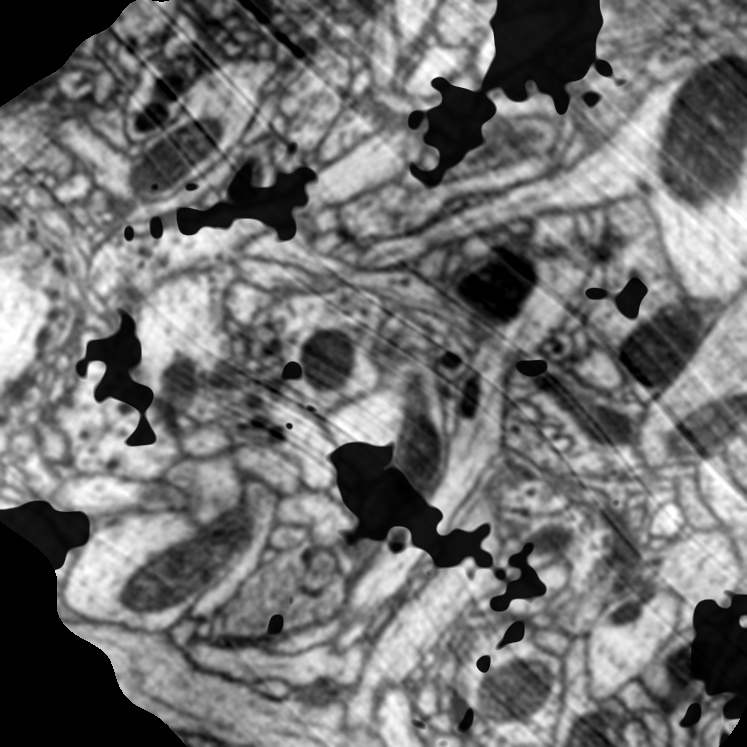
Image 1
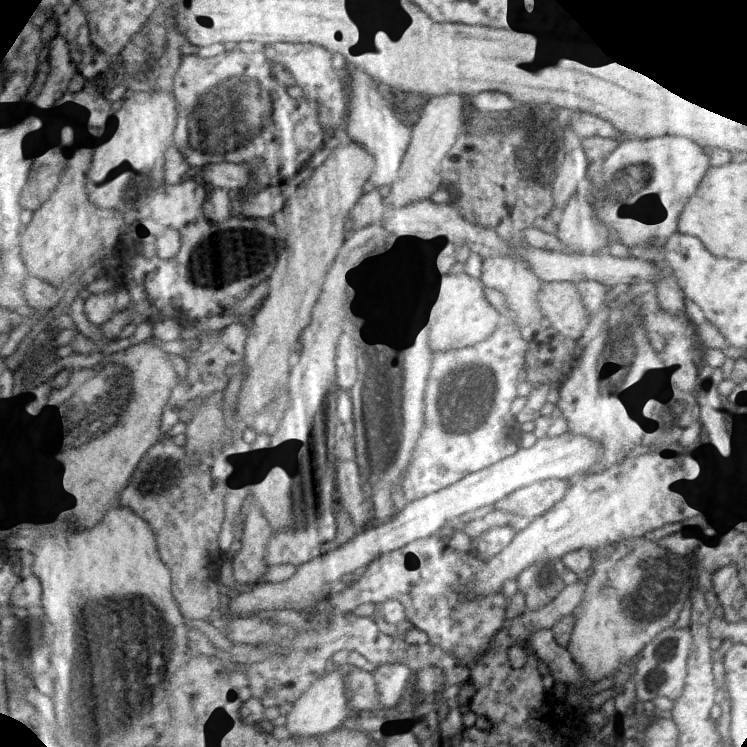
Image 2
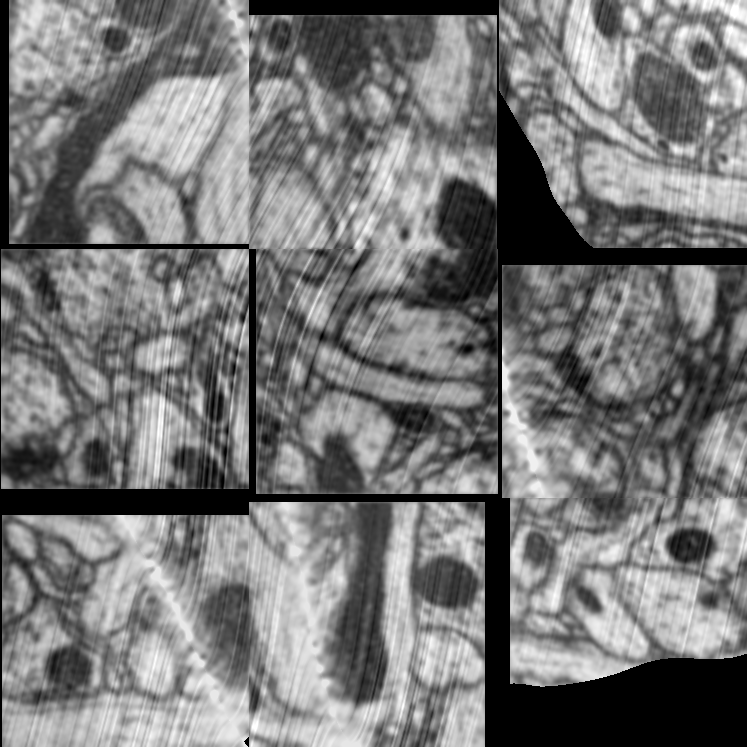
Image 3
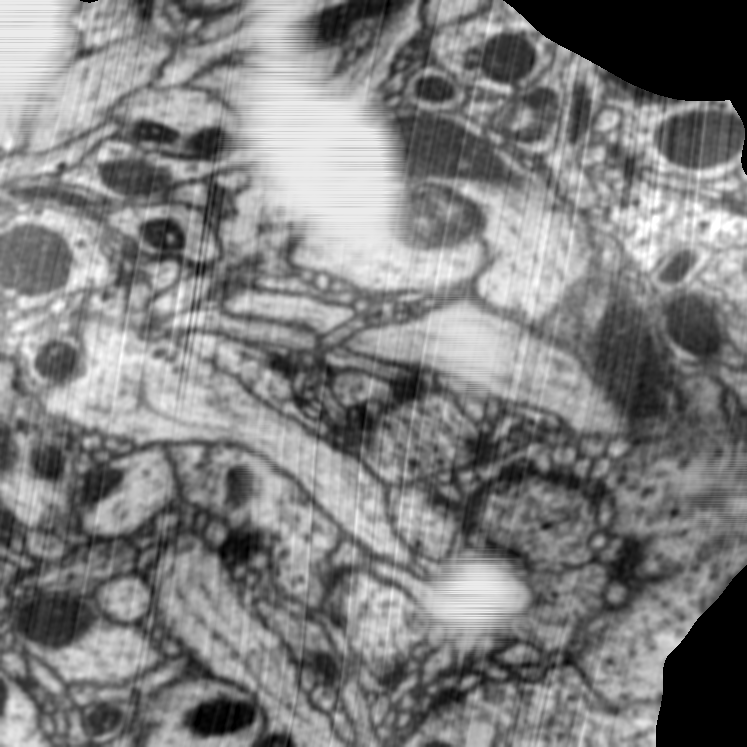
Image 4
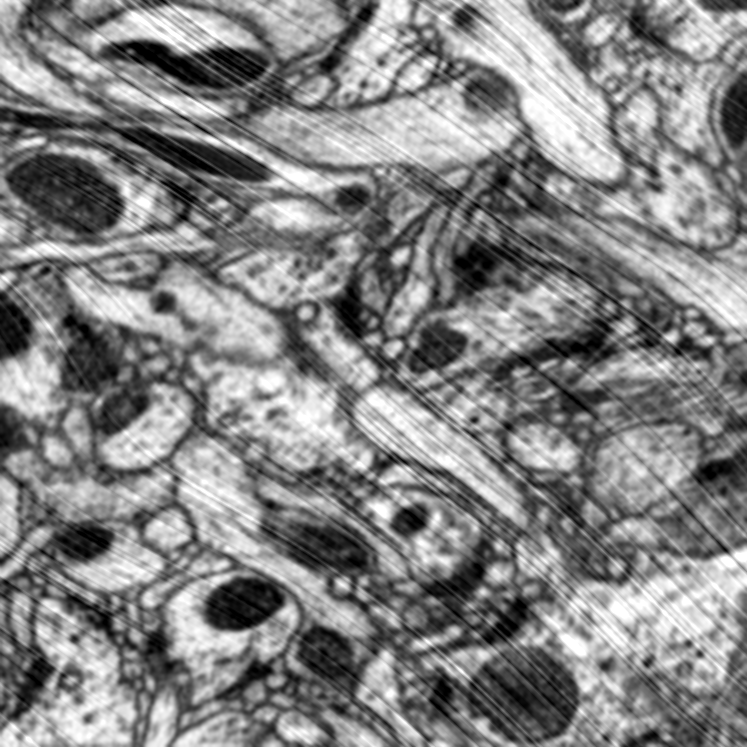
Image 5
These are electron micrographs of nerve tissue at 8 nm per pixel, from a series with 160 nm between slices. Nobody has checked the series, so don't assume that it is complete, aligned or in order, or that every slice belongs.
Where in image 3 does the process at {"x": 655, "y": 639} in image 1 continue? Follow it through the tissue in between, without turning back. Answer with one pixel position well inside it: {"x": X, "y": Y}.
{"x": 591, "y": 47}

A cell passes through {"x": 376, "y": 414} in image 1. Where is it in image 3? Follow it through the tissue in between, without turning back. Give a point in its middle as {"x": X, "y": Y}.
{"x": 445, "y": 657}

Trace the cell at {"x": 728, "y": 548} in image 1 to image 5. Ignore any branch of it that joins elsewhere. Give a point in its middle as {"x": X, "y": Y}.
{"x": 298, "y": 13}

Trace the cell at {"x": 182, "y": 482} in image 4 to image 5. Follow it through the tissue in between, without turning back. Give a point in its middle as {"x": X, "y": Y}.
{"x": 306, "y": 407}

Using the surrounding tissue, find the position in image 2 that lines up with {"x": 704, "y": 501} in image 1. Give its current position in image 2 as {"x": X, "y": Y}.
{"x": 68, "y": 333}

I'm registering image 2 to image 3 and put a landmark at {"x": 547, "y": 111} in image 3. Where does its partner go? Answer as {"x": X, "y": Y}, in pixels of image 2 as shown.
{"x": 107, "y": 53}

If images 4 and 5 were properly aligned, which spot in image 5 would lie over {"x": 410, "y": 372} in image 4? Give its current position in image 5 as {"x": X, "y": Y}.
{"x": 499, "y": 268}

